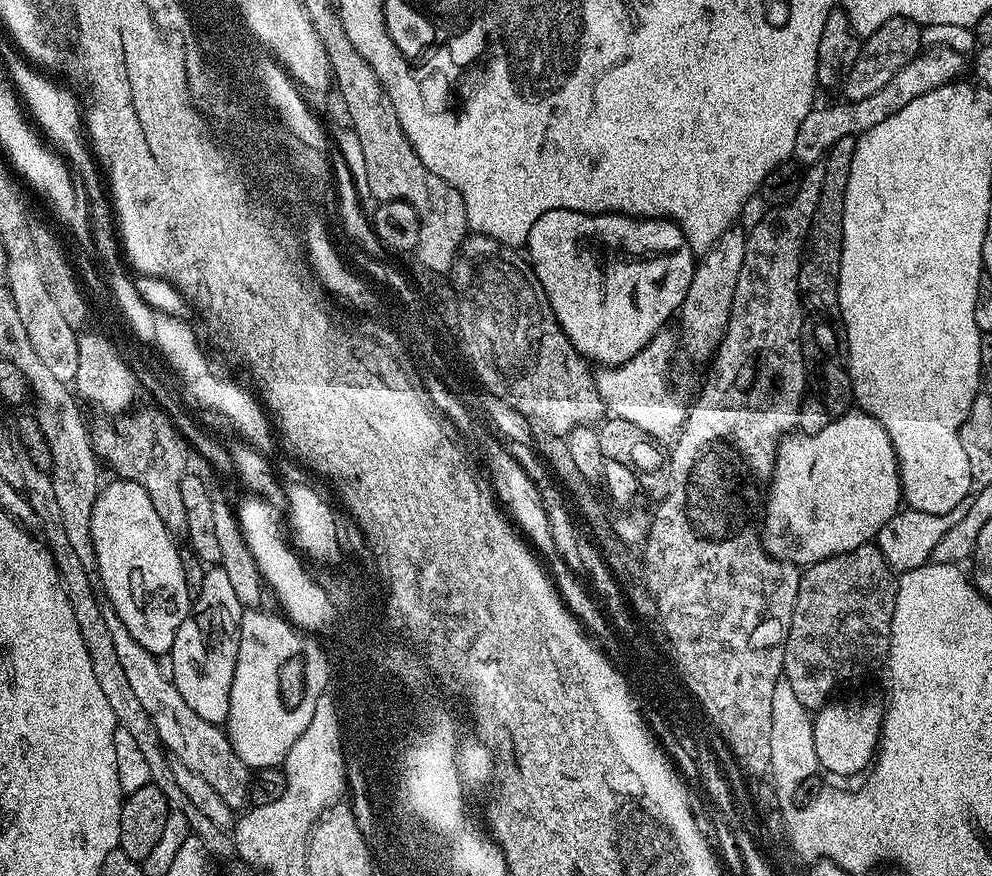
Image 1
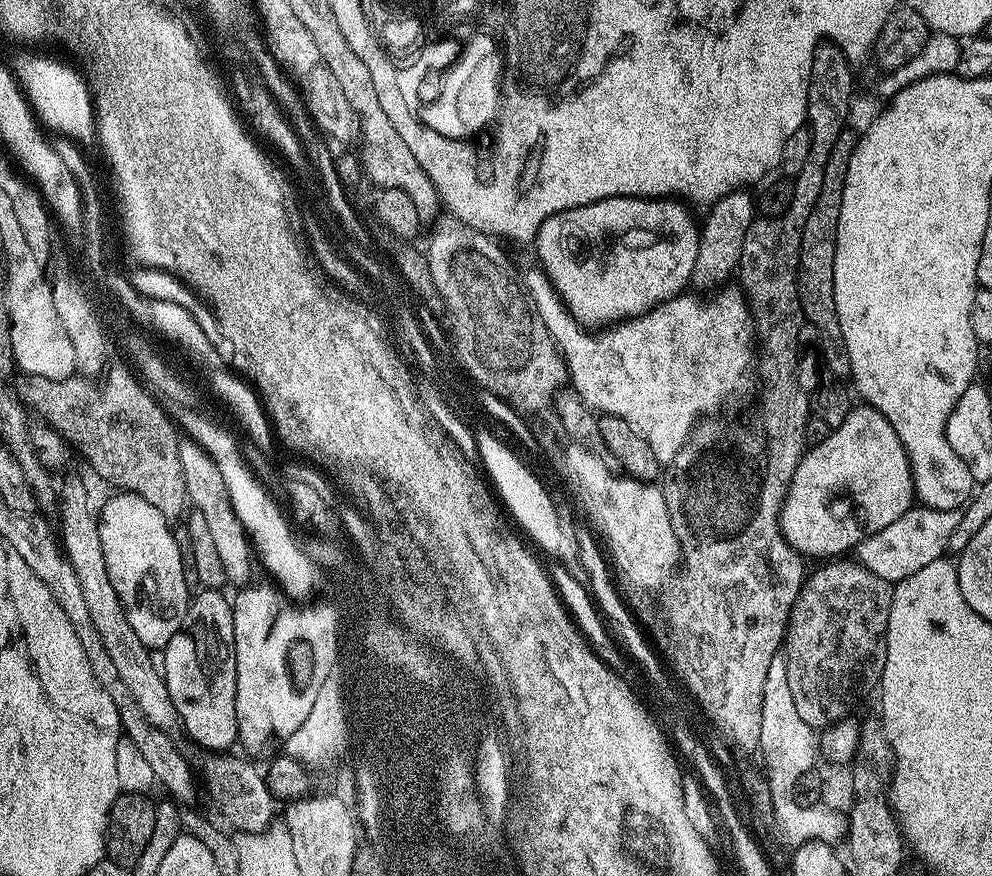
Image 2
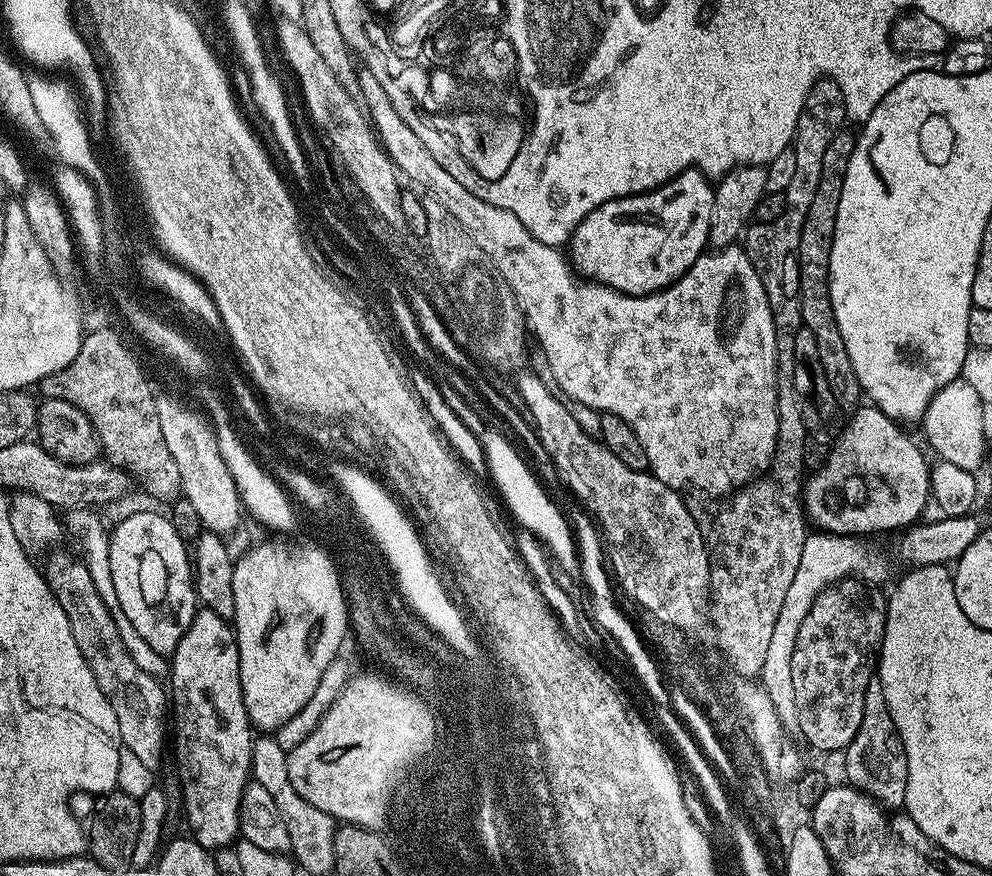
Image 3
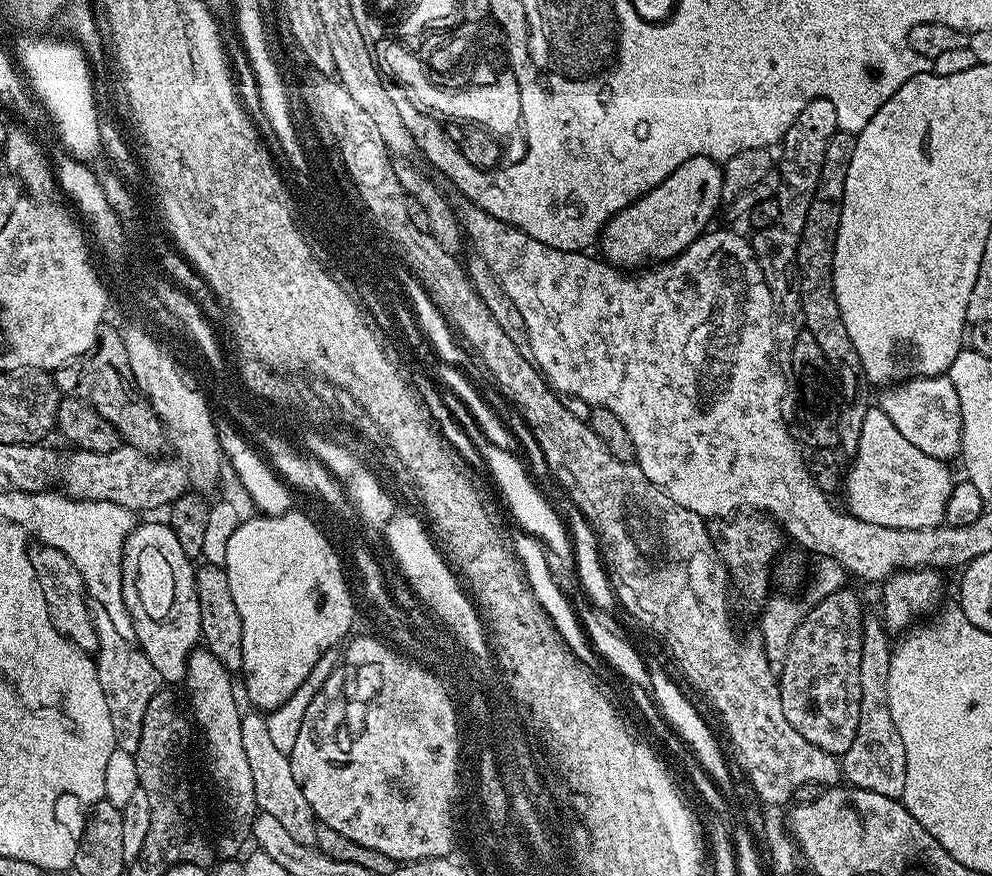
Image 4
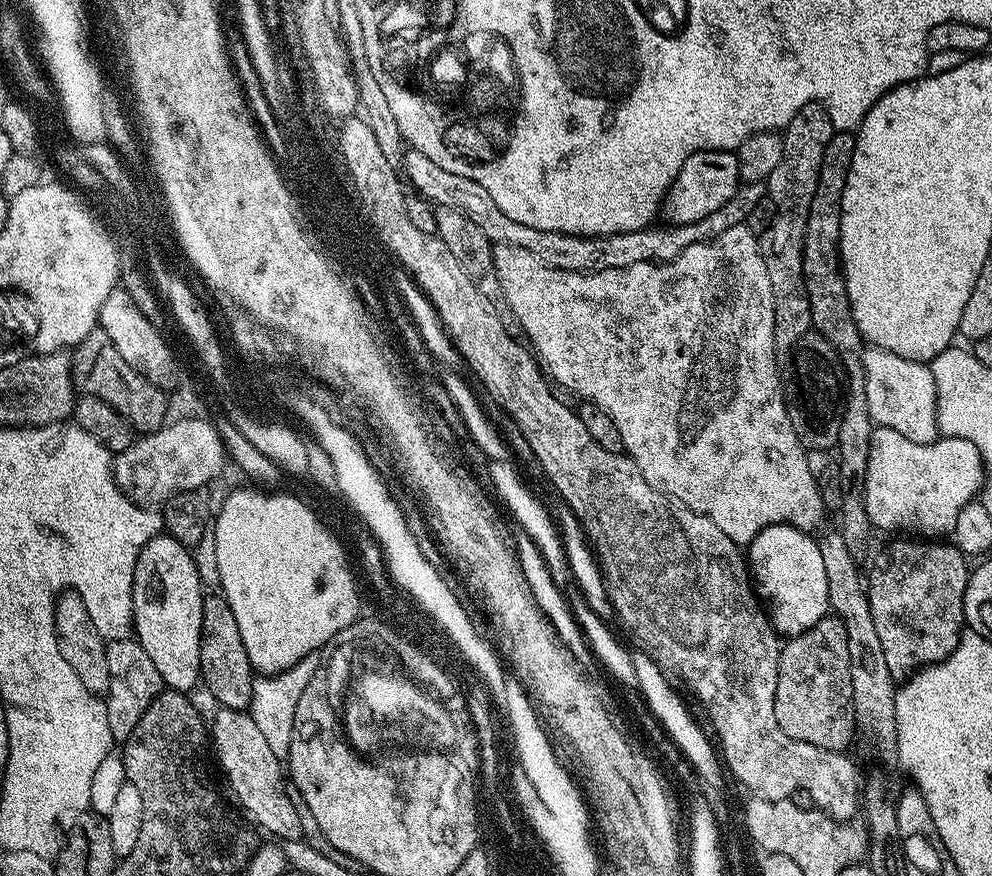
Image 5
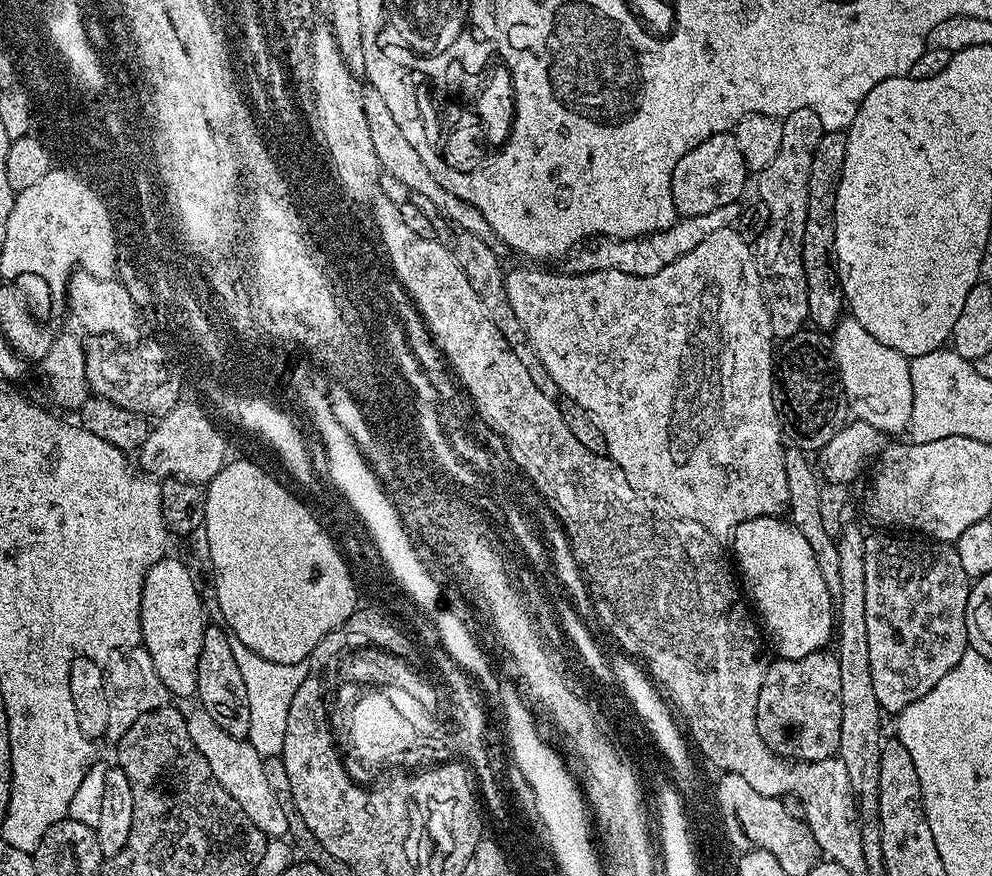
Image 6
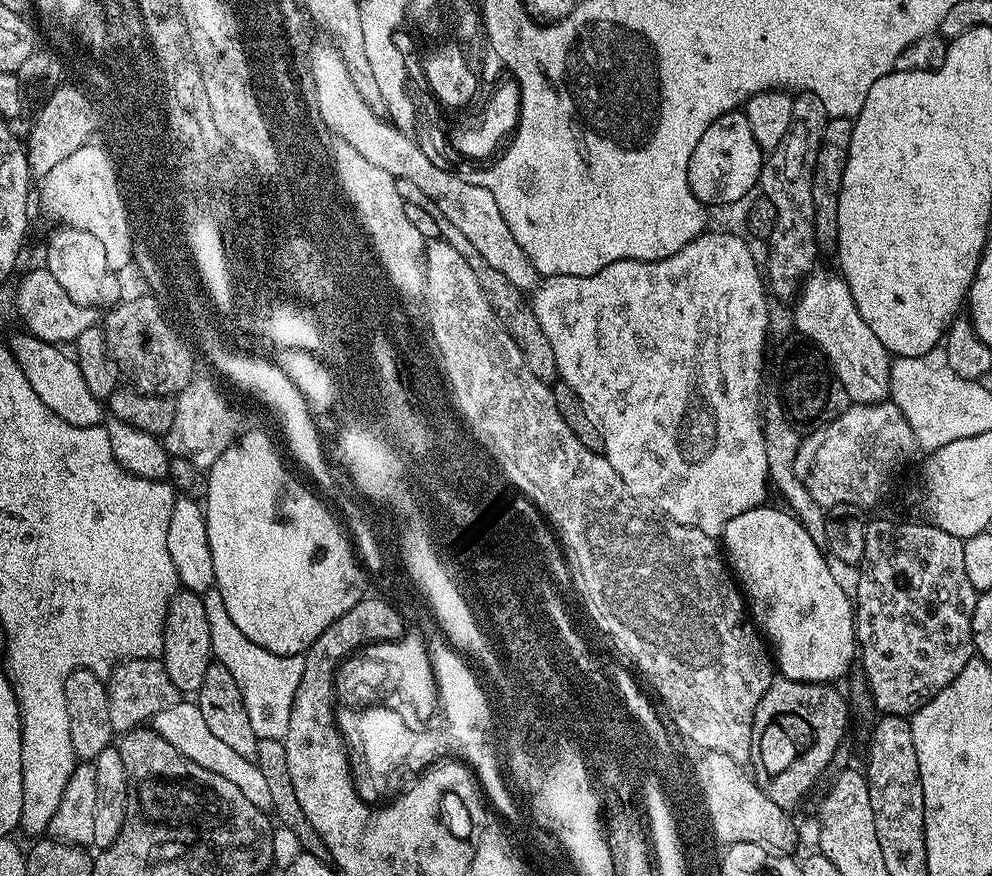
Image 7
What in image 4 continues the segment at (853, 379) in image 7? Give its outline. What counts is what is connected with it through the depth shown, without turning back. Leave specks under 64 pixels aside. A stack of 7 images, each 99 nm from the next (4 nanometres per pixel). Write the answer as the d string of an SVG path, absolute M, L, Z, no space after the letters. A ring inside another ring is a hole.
M947 374L942 376L923 376L917 380L905 380L895 386L888 386L878 396L878 407L884 411L886 418L898 426L902 438L907 438L913 446L918 446L922 454L930 454L930 458L938 458L945 462L952 462L960 456L960 403L954 384L950 382Z

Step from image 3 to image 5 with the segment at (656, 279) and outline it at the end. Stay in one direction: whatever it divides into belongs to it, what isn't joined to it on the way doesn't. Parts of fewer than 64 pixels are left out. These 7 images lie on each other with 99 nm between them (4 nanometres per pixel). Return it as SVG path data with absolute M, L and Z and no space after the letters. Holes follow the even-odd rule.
M697 150L680 165L674 182L668 188L668 194L662 205L662 216L669 225L698 222L699 219L711 214L722 206L741 185L738 158L735 151L712 152Z

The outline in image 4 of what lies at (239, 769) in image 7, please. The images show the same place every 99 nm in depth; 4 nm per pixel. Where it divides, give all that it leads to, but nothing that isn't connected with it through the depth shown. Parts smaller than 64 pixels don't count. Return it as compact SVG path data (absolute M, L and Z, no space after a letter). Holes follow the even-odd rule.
M248 710L241 715L242 747L246 750L246 762L250 762L250 775L254 778L256 807L260 812L270 814L282 822L286 834L294 837L294 842L302 846L313 846L316 842L316 815L312 813L310 802L302 795L298 782L294 782L294 770L289 753L278 750L270 738L270 726L259 711Z

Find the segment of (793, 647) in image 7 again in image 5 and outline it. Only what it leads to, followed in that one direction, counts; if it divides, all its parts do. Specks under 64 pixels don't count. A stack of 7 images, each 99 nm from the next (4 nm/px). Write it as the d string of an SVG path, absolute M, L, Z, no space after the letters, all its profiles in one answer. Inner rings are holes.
M775 524L763 528L746 548L746 563L755 591L766 602L772 627L784 638L800 638L811 633L830 612L822 550L812 538L791 524Z

